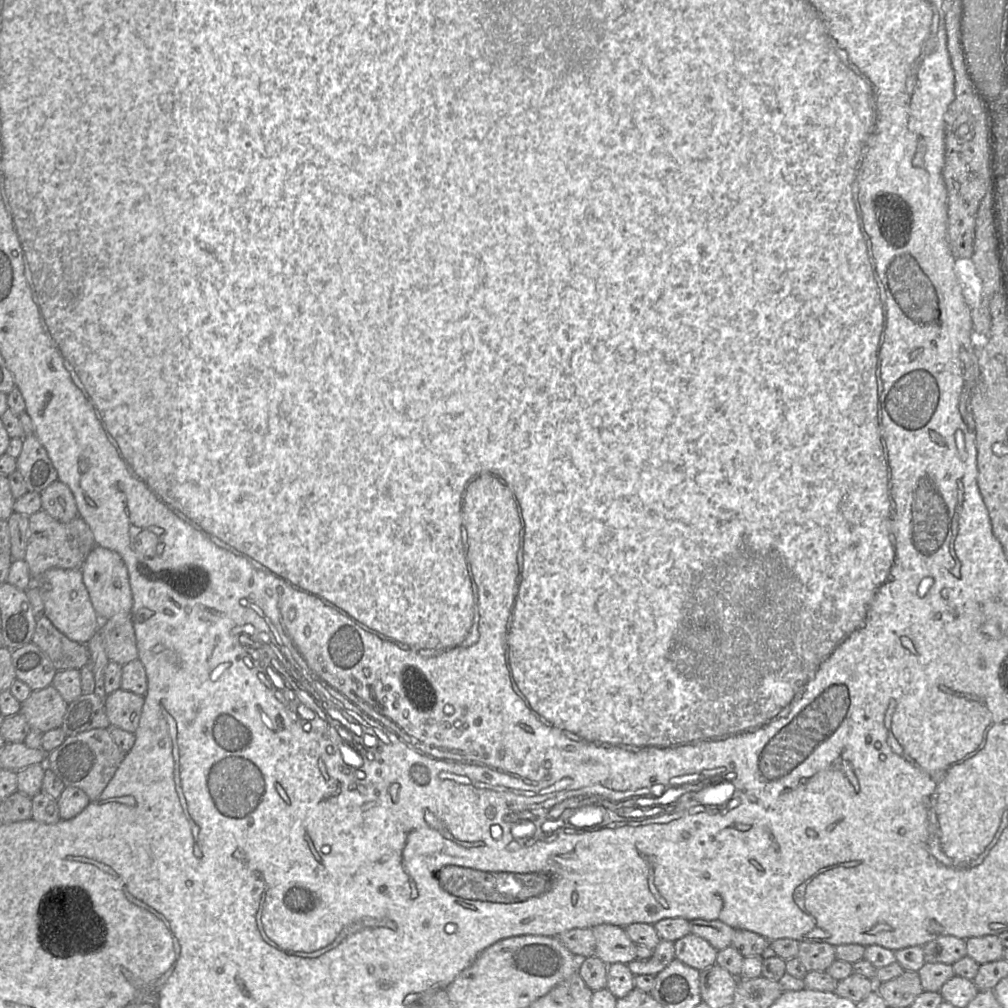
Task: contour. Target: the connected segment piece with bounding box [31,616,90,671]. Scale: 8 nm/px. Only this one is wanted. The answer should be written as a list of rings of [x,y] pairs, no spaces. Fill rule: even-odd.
[[[46,616],[37,618],[31,642],[48,656],[57,671],[80,670],[90,661],[87,646],[68,639]]]

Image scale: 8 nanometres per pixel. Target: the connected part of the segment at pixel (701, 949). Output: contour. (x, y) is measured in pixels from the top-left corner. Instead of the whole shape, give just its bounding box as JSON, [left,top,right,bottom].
[674,933,718,971]

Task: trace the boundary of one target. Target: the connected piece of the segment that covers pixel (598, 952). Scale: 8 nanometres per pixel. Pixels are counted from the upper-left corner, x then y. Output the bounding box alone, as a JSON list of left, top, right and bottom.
[591,924,636,964]

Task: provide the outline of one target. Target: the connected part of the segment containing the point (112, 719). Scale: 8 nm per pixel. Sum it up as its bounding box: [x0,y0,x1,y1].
[105,688,144,733]

